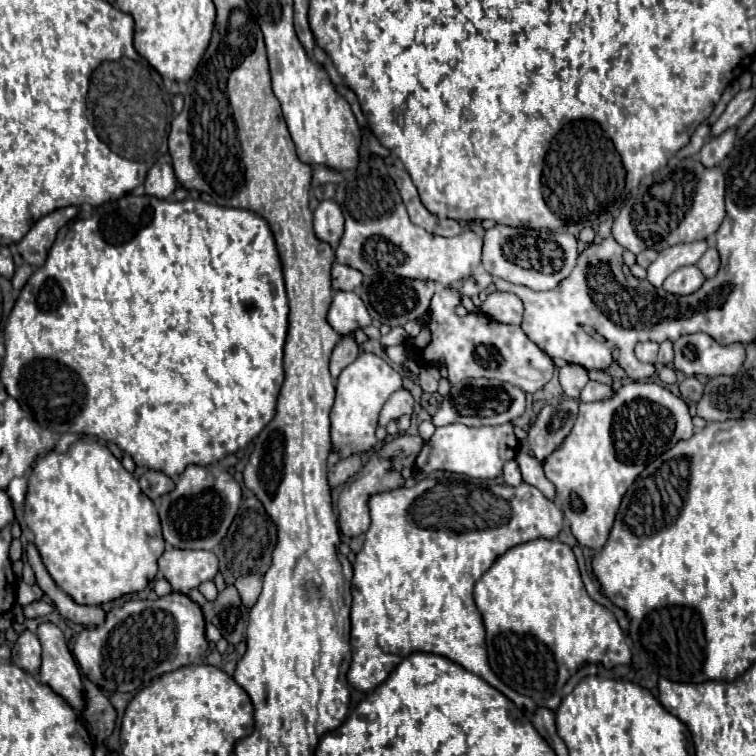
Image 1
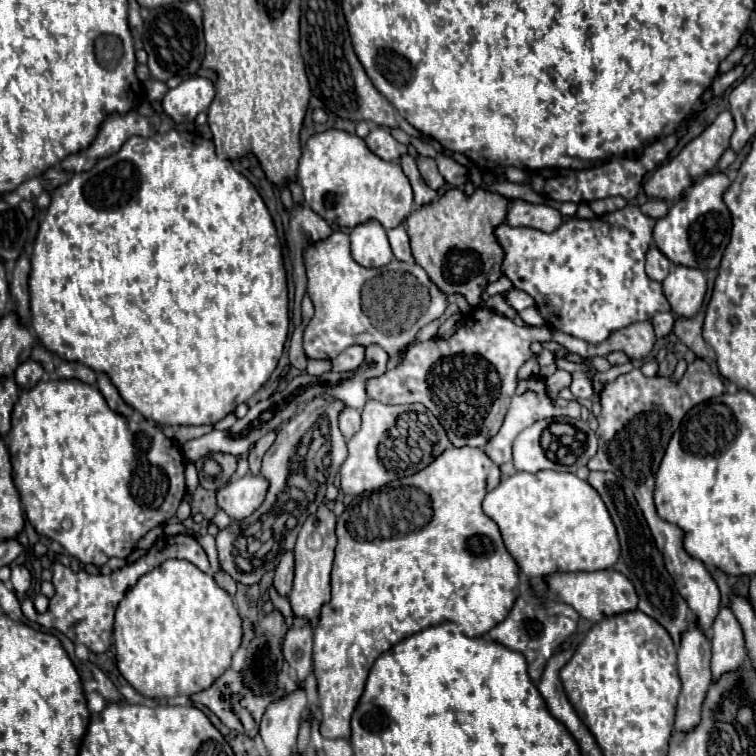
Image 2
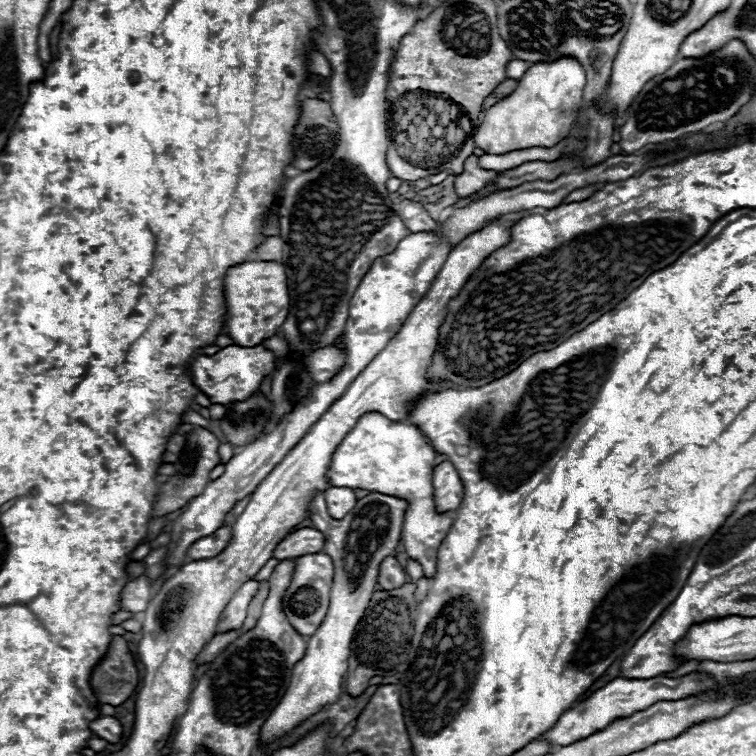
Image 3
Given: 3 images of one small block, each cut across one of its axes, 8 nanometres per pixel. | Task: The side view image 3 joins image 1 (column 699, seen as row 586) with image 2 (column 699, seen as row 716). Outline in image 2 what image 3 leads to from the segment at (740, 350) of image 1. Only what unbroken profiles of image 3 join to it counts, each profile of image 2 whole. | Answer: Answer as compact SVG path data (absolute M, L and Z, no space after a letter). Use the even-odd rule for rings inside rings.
M674 266L664 278L662 288L678 316L694 316L706 294L706 278L698 268Z

